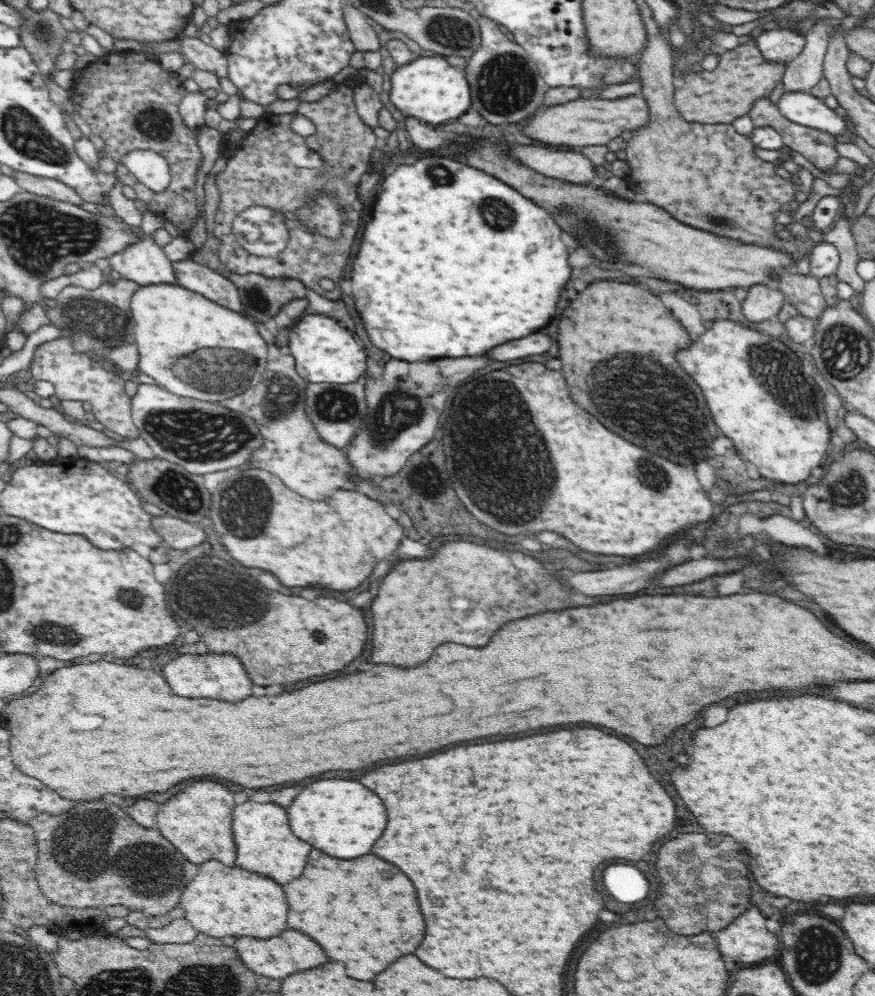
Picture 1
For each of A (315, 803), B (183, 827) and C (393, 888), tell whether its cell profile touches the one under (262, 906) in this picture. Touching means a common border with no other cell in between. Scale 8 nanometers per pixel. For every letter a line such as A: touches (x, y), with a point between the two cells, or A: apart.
A: apart
B: touches (216, 860)
C: touches (285, 905)

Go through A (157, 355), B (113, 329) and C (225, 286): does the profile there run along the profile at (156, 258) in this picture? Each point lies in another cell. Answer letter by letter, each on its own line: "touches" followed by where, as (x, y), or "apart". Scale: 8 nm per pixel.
A: touches (158, 284)
B: touches (127, 279)
C: touches (175, 273)

